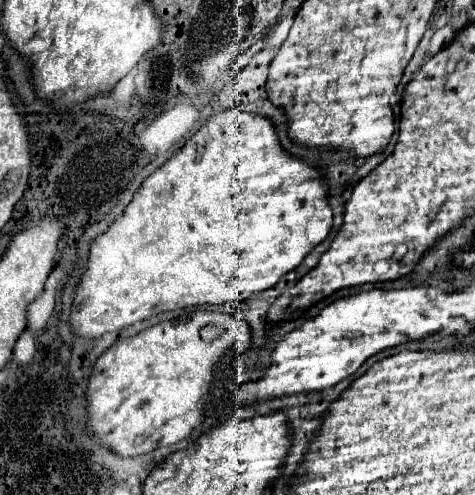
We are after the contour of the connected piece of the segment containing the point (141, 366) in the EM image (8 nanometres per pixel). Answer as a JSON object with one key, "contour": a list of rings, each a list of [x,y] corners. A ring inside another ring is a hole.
{"contour":[[[193,312],[193,316],[189,314],[187,318],[165,320],[139,332],[137,336],[115,342],[97,358],[85,390],[87,430],[97,438],[101,446],[123,458],[147,454],[157,446],[177,444],[179,440],[187,438],[191,430],[203,420],[203,406],[211,396],[209,386],[213,386],[213,366],[237,342],[249,344],[249,340],[249,326],[245,326],[237,318],[221,312]],[[203,326],[217,326],[223,328],[223,332],[207,342],[199,336]]]}

